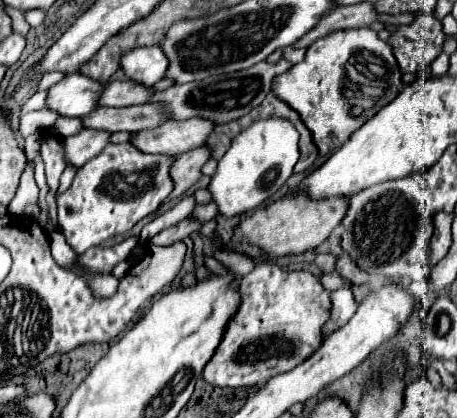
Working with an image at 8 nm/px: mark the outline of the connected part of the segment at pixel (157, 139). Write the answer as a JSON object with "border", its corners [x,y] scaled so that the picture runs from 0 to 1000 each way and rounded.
{"border":[[[407,285],[407,289],[363,289],[337,309],[319,309],[306,318],[293,318],[284,342],[302,352],[302,361],[324,361],[328,371],[372,371],[385,376],[403,361],[416,361],[425,352],[442,352],[468,309],[455,285]]]}

